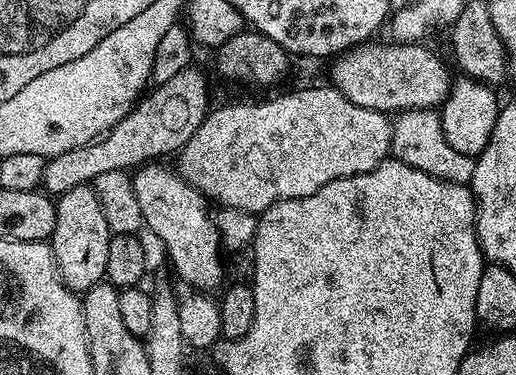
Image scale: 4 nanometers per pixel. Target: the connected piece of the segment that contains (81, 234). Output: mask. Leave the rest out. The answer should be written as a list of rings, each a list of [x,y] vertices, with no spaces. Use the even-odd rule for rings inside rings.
[[[91,185],[73,187],[73,191],[58,194],[55,210],[57,211],[57,227],[53,227],[53,235],[49,238],[51,254],[55,257],[59,278],[76,295],[82,295],[89,287],[100,284],[106,278],[109,243],[113,234],[109,223],[105,223],[101,203],[97,203],[97,195]]]

